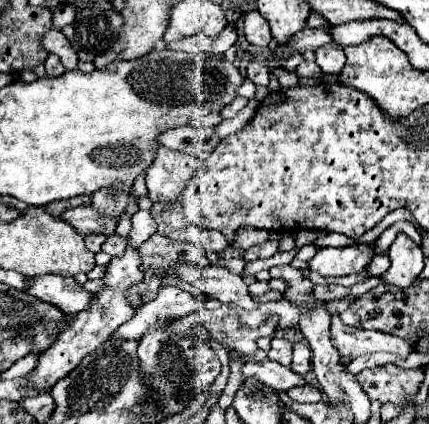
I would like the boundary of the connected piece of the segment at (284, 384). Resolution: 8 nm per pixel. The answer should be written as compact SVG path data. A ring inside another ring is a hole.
M261 360L261 362L245 362L243 364L243 376L257 376L261 382L271 386L277 392L287 392L293 386L305 384L303 376L295 374L291 368L271 362L271 360ZM257 364L257 366L253 366Z

